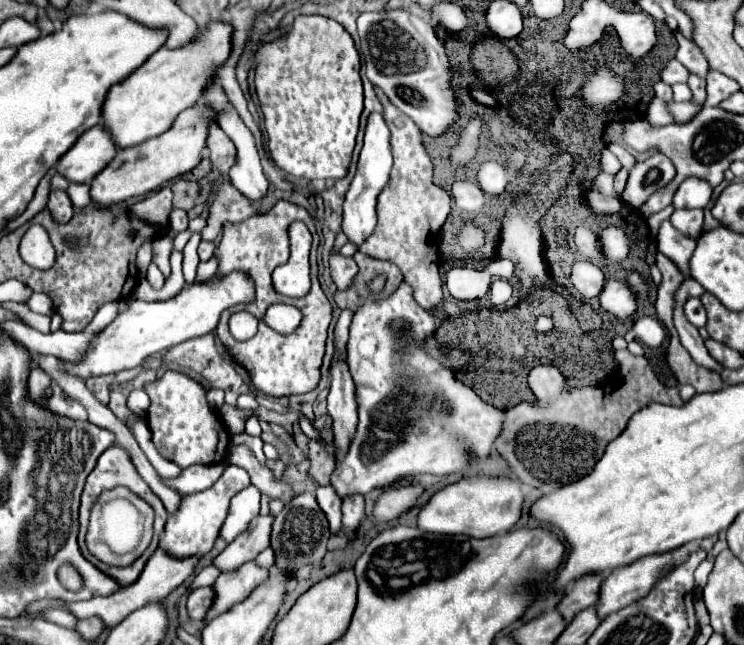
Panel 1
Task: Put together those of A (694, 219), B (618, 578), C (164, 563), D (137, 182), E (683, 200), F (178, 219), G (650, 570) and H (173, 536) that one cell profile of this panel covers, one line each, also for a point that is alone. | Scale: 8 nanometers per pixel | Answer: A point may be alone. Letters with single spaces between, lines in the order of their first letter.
A
B G
C
D
E
F
H

